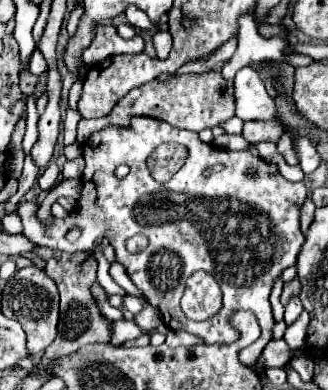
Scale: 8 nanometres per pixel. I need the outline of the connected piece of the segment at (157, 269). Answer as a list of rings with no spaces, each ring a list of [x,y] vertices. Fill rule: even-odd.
[[[132,119],[130,127],[110,127],[110,131],[98,131],[98,135],[92,135],[86,143],[84,143],[84,159],[86,159],[86,169],[82,175],[82,199],[78,201],[76,209],[72,215],[68,215],[66,219],[54,219],[52,225],[44,225],[38,223],[36,219],[36,211],[38,207],[30,201],[22,203],[18,209],[18,215],[24,223],[24,235],[36,243],[36,245],[44,245],[50,249],[60,249],[60,251],[86,251],[92,249],[92,243],[96,237],[108,237],[110,245],[114,247],[116,253],[116,261],[124,265],[128,277],[132,279],[132,283],[142,291],[144,299],[162,315],[162,321],[168,329],[178,331],[184,329],[196,337],[200,337],[204,343],[234,343],[238,339],[238,333],[228,327],[228,315],[236,309],[250,309],[256,313],[260,327],[262,327],[262,335],[250,345],[246,347],[246,365],[254,365],[256,359],[260,357],[262,349],[266,347],[266,343],[270,341],[270,331],[274,325],[272,319],[272,309],[270,309],[270,291],[274,281],[282,275],[282,271],[286,267],[292,267],[296,263],[296,257],[304,245],[304,235],[300,231],[300,207],[306,201],[308,189],[304,185],[304,181],[292,183],[288,179],[284,179],[278,171],[276,163],[268,163],[258,155],[252,155],[248,151],[218,151],[208,143],[202,143],[198,139],[196,133],[192,131],[184,131],[184,129],[176,129],[172,125],[168,125],[166,121],[156,121],[156,119]],[[168,141],[178,141],[182,145],[188,147],[188,159],[184,163],[184,167],[168,181],[168,183],[158,183],[150,177],[146,159],[150,157],[152,149],[158,147],[160,143],[168,143]],[[118,165],[130,165],[130,173],[124,179],[118,179],[114,175],[114,169]],[[208,165],[224,165],[222,171],[204,177],[204,169]],[[246,169],[256,169],[256,177],[248,177]],[[78,225],[82,229],[82,235],[78,241],[70,243],[66,241],[66,233]],[[136,233],[144,233],[150,239],[150,245],[140,251],[140,253],[130,253],[126,249],[126,241],[136,235]],[[196,271],[206,271],[210,273],[220,289],[222,289],[222,309],[202,321],[190,321],[182,309],[180,309],[180,299],[186,287],[186,279],[196,273]]]

